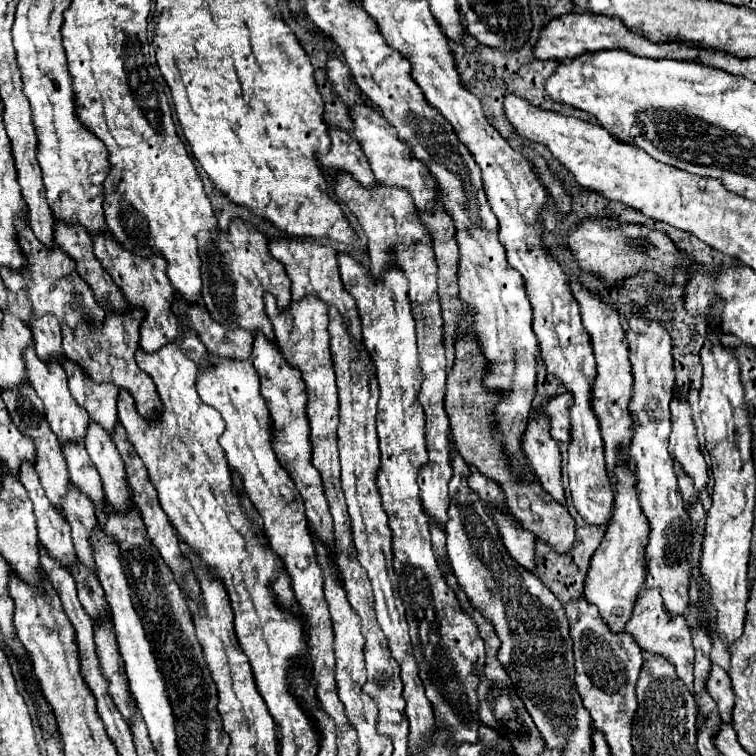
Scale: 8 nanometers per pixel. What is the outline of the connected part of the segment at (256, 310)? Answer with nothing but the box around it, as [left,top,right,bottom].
[198,220,290,342]

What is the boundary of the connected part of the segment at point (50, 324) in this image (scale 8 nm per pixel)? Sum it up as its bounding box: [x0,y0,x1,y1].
[32,316,62,362]

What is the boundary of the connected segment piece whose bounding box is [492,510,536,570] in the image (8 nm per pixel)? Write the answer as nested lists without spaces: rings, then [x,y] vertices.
[[[492,510],[496,520],[498,520],[498,530],[500,530],[500,536],[502,536],[502,542],[506,546],[506,550],[510,552],[510,556],[522,564],[524,568],[528,570],[534,570],[534,534],[524,530],[524,528],[518,528],[514,524],[514,518],[512,516],[502,516],[500,512]]]

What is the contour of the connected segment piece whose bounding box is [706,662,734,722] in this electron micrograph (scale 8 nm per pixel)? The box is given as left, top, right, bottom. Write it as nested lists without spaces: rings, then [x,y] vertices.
[[[712,662],[712,670],[706,682],[706,690],[708,694],[716,700],[718,704],[718,712],[720,718],[724,722],[732,720],[732,706],[734,706],[734,694],[732,694],[732,686],[730,686],[730,678],[726,674],[724,668],[720,668],[718,664]]]

